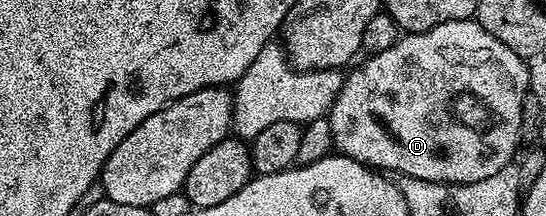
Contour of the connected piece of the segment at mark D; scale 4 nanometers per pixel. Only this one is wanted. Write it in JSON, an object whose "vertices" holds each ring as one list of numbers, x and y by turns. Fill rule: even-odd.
{"vertices":[[453,20,437,24,420,34,404,33,397,40,397,44,393,44,393,48,385,48,385,52,377,52,364,59,364,62,352,74,348,73,344,77,341,92,329,111,335,141,334,149,344,158,357,160,364,166,372,167,379,172,396,170,396,175,399,176,407,175,419,180,461,185,488,179,489,176,496,175,501,168,505,168,506,165,513,162,515,149,521,146,523,133,521,112,523,111,523,98,529,92,529,86,527,86,528,63,520,58,517,52,513,52,513,48,501,44,501,40,494,38,484,26,479,25,478,21]]}

